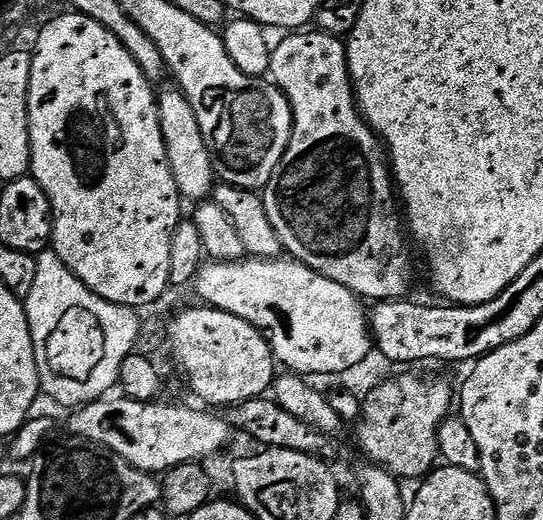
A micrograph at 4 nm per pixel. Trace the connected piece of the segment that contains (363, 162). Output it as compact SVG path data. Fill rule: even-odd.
M297 30L286 35L289 37L286 40L279 41L278 44L276 41L275 47L269 54L268 75L271 77L272 83L276 84L289 100L289 105L293 111L293 133L275 174L269 180L269 185L263 190L263 199L267 206L267 218L271 218L271 226L275 226L275 234L279 234L282 249L292 259L300 260L301 263L315 269L319 274L347 286L354 294L366 301L400 300L410 295L409 287L413 284L413 260L409 257L410 241L407 239L407 232L403 227L402 217L399 215L399 196L395 191L395 181L391 165L387 159L387 149L381 137L366 124L360 108L357 107L357 96L353 92L353 80L349 77L349 54L346 41L342 37L333 36L324 30L309 31Z

